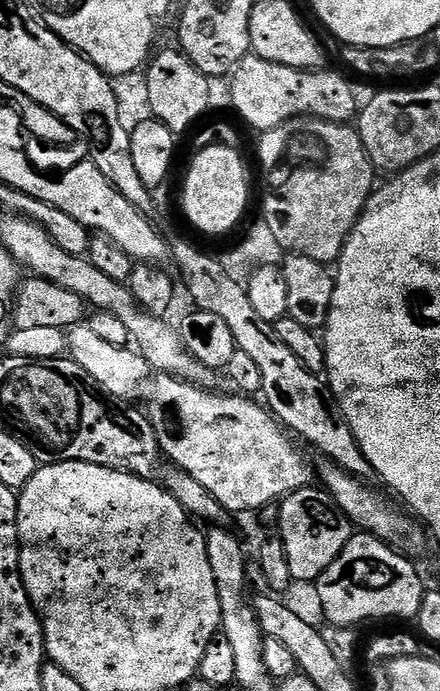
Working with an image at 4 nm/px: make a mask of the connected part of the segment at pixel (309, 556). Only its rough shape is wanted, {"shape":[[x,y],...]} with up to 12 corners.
{"shape":[[327,491],[279,508],[293,581],[319,580],[354,535]]}

